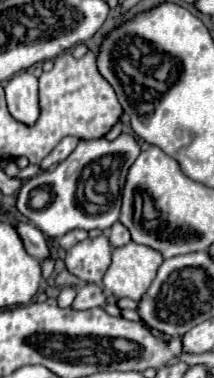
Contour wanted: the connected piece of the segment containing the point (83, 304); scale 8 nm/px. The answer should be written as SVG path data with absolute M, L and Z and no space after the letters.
M84 285L78 289L78 295L74 299L74 303L70 305L74 311L84 311L84 309L92 309L92 307L102 307L106 301L104 291L98 285Z

